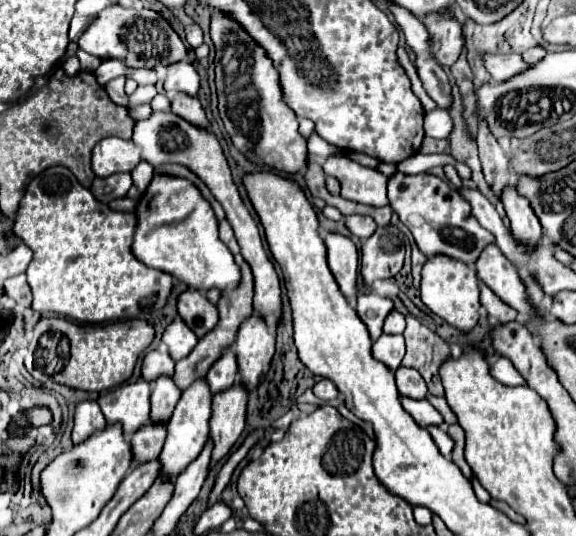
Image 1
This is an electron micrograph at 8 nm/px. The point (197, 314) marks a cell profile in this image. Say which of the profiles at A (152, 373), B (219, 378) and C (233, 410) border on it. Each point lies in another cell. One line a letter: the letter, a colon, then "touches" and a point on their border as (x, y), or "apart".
A: apart
B: apart
C: apart

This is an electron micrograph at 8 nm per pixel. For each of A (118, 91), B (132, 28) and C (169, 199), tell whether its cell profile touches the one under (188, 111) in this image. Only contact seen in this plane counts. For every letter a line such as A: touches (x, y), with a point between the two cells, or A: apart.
A: apart
B: apart
C: apart

